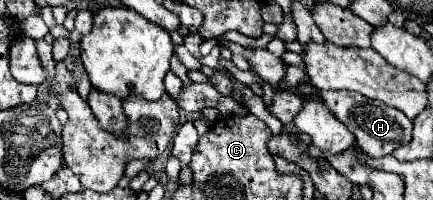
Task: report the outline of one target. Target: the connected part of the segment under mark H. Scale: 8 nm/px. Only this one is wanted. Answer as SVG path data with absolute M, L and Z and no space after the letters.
M319 90L319 96L325 100L327 108L349 128L359 148L371 158L389 156L395 148L411 142L413 122L401 110L395 110L379 100L371 100L349 90Z

